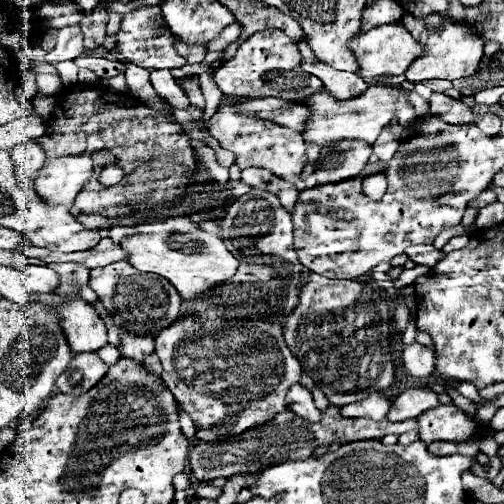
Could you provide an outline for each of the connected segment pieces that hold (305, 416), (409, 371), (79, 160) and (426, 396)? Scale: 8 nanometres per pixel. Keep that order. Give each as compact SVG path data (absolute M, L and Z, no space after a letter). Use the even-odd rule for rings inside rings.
M294 384L292 390L288 390L288 404L290 404L290 410L296 412L306 422L322 420L320 410L314 406L312 394L308 390L304 390L304 386L300 386L300 384Z
M414 342L412 346L406 346L402 352L402 370L410 378L426 378L434 370L434 360L434 350Z
M90 154L50 160L36 178L36 194L50 206L72 208L82 184L92 176L92 168Z
M410 388L406 392L402 392L396 400L392 400L392 408L386 416L386 420L390 422L402 422L408 418L418 418L420 414L424 414L430 408L436 408L438 402L438 394L432 390L422 390L422 388Z

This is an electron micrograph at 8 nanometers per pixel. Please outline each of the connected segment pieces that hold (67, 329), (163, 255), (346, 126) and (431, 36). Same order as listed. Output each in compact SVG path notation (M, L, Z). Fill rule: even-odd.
M84 300L64 302L58 308L58 314L62 332L74 354L98 352L102 346L108 344L106 326L88 302Z
M140 224L136 226L136 230L126 236L120 246L126 250L128 254L128 262L140 270L140 272L154 272L158 276L164 276L170 280L170 284L178 290L178 294L184 300L192 300L204 292L208 292L214 284L220 284L224 280L230 280L238 268L238 260L222 246L222 250L200 250L200 252L176 252L164 244L154 244L152 246L152 224ZM212 252L212 254L208 254Z
M368 86L364 94L344 102L334 100L334 96L326 88L320 88L312 96L308 96L304 104L312 112L302 130L304 142L314 142L320 148L338 140L364 140L372 144L378 138L382 126L386 126L390 120L398 120L404 128L412 128L416 122L416 112L408 102L408 92L402 92L402 88L394 86Z
M412 14L404 16L406 30L424 46L424 52L412 66L406 70L406 78L410 82L422 82L428 78L446 78L458 80L468 78L478 70L478 64L484 56L484 40L476 26L466 26L464 22L454 22L452 18L444 18L440 14L430 14L426 18L414 18Z

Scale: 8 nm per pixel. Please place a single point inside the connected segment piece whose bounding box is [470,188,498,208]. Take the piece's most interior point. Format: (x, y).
(488, 196)

